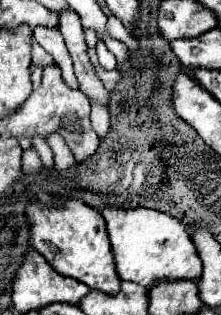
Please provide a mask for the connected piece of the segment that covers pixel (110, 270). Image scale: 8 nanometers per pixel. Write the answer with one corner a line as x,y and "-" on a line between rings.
69,200
59,202
59,206
47,208
41,202
27,206
27,218
31,220
31,244
45,256
45,260
61,274
87,284
91,290
115,296
121,290
121,278
115,270
113,252
109,246
109,236
105,230
105,220
91,206

